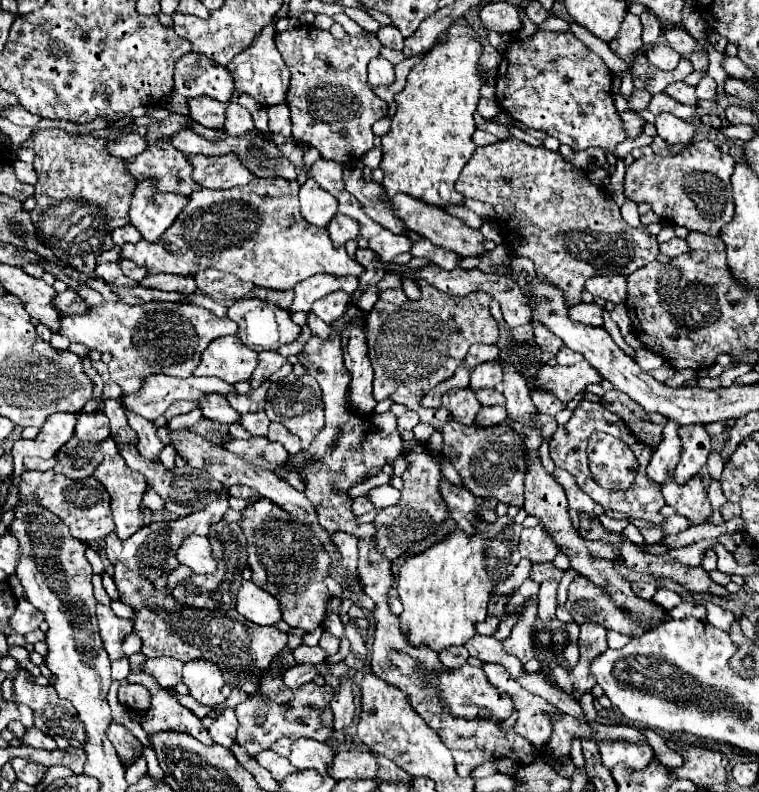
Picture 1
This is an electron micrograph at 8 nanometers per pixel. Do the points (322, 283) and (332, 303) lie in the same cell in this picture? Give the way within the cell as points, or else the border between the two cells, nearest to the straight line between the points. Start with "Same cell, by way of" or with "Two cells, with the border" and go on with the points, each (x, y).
Two cells, with the border (310, 313), (312, 305), (317, 300), (327, 296), (327, 294), (345, 291), (351, 295)

